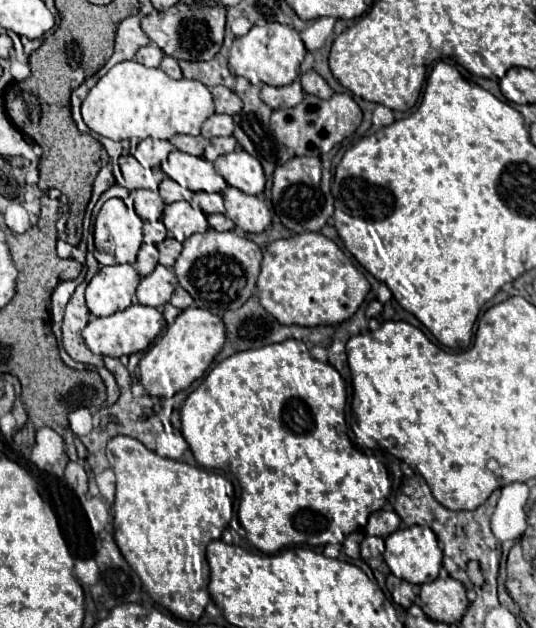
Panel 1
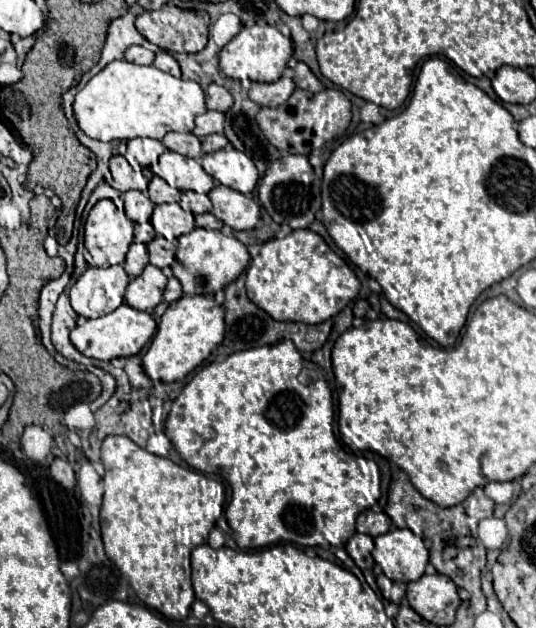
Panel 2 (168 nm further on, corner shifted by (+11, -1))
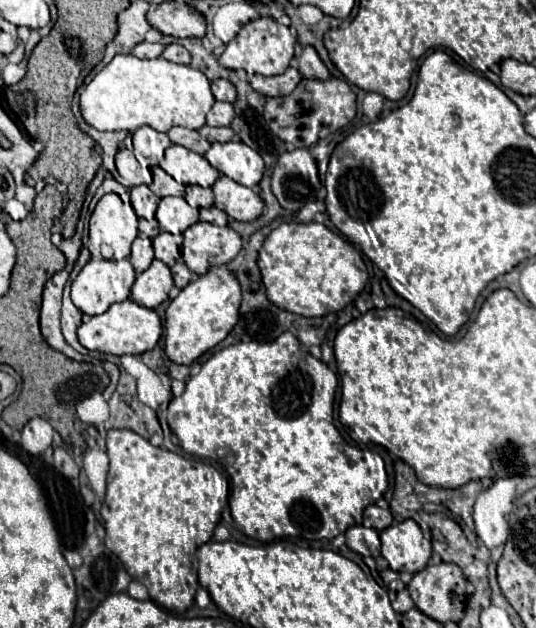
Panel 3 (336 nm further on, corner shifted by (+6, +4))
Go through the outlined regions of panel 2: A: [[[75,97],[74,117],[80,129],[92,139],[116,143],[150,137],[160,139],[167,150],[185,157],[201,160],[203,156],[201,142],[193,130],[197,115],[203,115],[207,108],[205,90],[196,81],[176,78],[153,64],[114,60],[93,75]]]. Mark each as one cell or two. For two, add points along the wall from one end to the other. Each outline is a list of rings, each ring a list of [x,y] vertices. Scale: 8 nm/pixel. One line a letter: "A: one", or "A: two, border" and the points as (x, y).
A: two, border (192, 132), (169, 131), (161, 140)

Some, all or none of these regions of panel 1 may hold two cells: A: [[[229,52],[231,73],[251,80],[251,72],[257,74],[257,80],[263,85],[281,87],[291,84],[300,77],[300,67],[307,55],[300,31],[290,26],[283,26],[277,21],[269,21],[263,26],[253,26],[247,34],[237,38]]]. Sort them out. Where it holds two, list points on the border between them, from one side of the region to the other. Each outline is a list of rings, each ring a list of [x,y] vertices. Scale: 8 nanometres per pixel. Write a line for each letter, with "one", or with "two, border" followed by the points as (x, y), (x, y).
A: one

